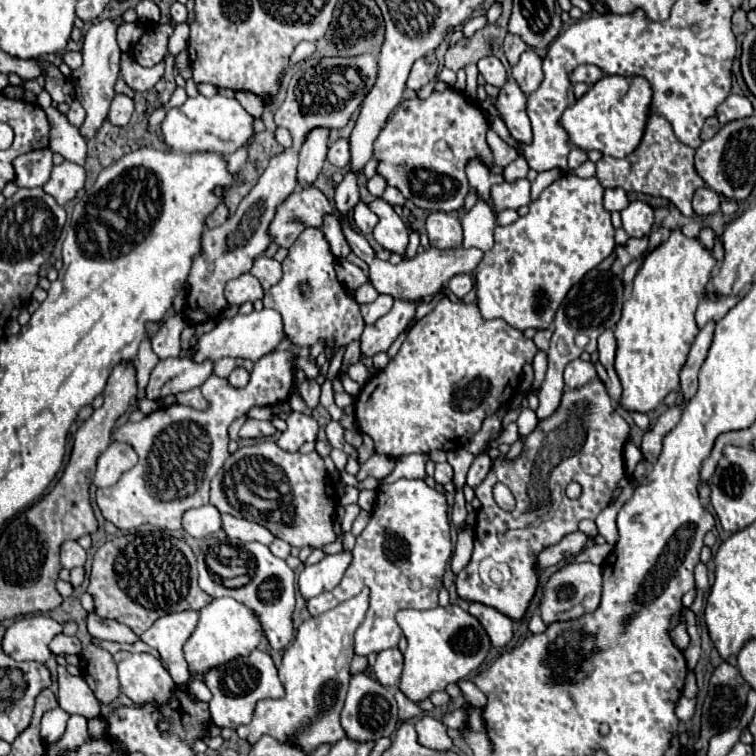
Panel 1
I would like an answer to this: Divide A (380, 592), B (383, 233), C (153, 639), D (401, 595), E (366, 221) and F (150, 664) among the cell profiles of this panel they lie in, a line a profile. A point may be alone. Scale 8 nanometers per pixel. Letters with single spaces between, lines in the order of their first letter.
A D
B
C
E
F

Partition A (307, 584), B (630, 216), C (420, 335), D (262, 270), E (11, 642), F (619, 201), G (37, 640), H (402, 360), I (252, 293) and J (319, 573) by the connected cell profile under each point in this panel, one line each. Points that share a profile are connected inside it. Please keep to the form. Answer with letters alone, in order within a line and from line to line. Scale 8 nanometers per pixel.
A J
B
C H
D
E G
F
I

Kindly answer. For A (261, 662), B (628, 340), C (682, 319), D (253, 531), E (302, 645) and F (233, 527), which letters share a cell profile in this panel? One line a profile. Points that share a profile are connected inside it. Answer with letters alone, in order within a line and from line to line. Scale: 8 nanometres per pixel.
A
B C
D F
E

